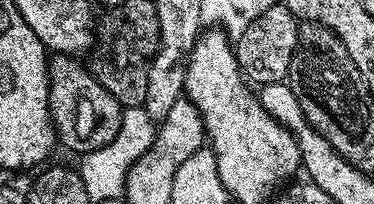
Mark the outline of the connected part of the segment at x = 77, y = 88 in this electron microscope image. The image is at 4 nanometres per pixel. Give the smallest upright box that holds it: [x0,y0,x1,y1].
[49,54,124,154]

